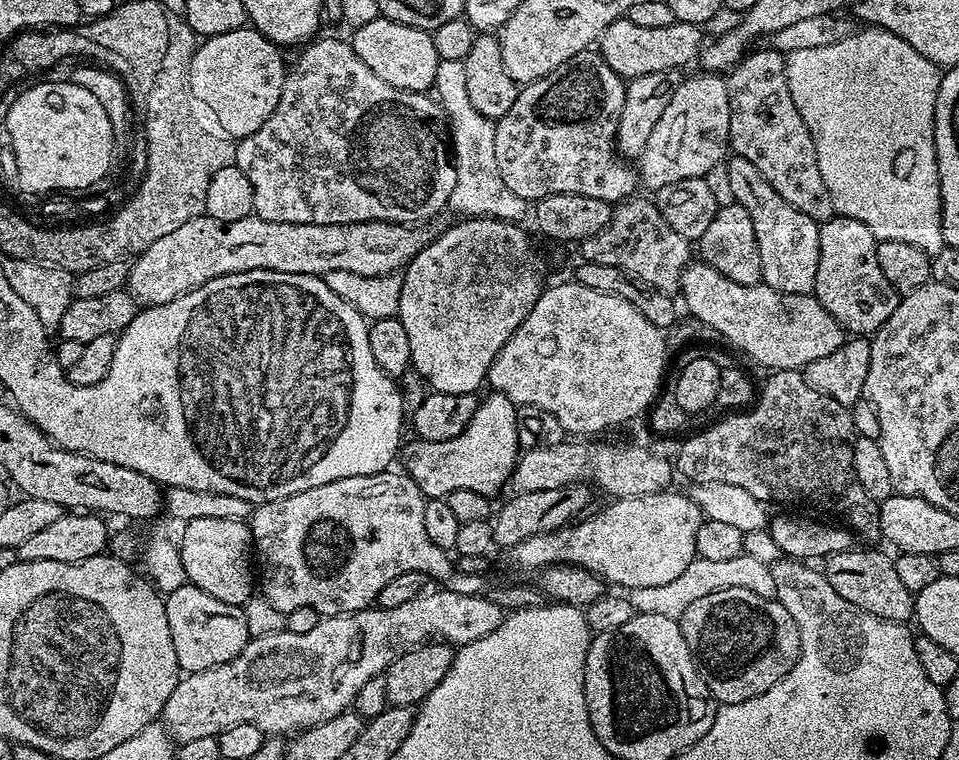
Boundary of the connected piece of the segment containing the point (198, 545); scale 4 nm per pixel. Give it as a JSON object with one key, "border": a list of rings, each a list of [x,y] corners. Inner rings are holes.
{"border":[[[194,518],[183,525],[184,537],[178,540],[187,583],[206,590],[218,602],[247,605],[254,595],[254,545],[251,527],[230,518]]]}

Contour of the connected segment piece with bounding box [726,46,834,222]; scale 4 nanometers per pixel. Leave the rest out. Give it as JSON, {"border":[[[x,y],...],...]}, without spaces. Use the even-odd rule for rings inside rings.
{"border":[[[767,47],[757,52],[749,51],[727,77],[731,151],[746,158],[746,162],[754,162],[762,178],[766,178],[766,182],[770,182],[770,186],[790,202],[790,206],[802,210],[802,214],[811,220],[829,220],[834,214],[830,190],[826,190],[822,170],[818,170],[814,138],[802,114],[798,114],[798,106],[794,106],[794,98],[790,94],[785,53],[775,47]]]}

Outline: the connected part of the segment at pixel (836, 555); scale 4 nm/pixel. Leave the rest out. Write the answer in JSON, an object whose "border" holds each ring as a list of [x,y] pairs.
{"border":[[[852,551],[834,552],[823,561],[822,571],[830,586],[834,586],[846,602],[854,602],[858,610],[866,610],[866,614],[899,624],[911,621],[916,615],[916,598],[899,580],[893,557],[884,552]]]}

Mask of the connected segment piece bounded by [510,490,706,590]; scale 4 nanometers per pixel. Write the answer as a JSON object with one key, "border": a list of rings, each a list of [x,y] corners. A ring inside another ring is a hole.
{"border":[[[665,490],[645,496],[622,496],[613,499],[609,503],[612,504],[609,508],[594,513],[589,520],[581,519],[571,527],[565,526],[558,532],[546,532],[543,536],[530,538],[511,549],[510,556],[520,568],[543,570],[548,565],[573,564],[596,573],[609,585],[621,584],[624,587],[621,589],[624,590],[642,586],[663,586],[673,578],[678,578],[678,574],[682,574],[682,570],[686,570],[686,566],[690,566],[690,562],[697,559],[698,530],[706,519],[691,495],[683,496],[680,492],[672,491]]]}

